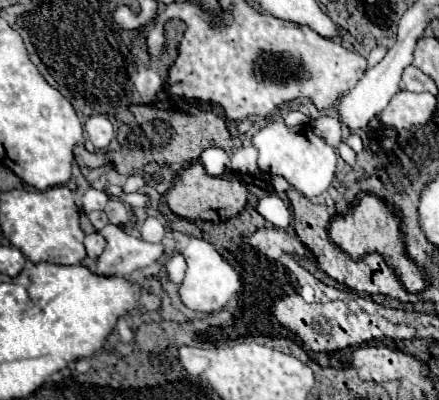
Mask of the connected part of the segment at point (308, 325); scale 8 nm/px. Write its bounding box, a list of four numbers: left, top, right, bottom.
[275,295,416,353]

